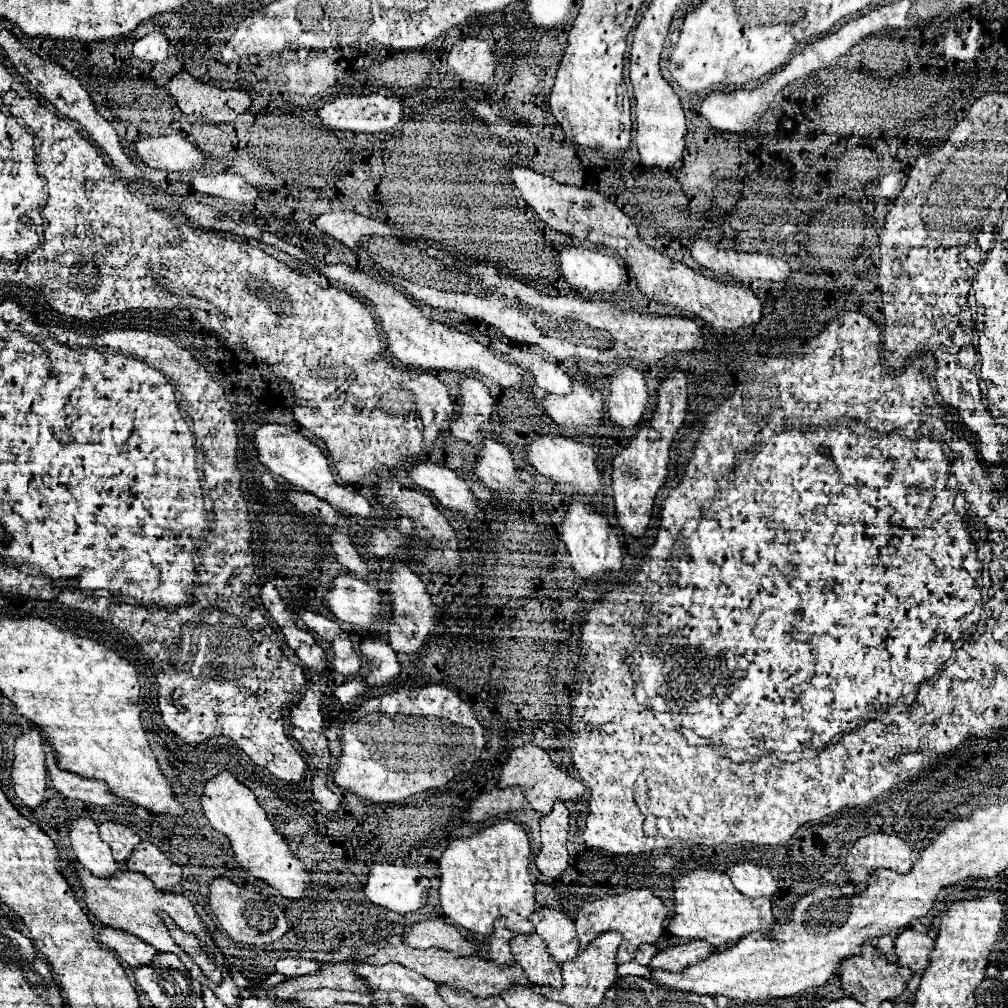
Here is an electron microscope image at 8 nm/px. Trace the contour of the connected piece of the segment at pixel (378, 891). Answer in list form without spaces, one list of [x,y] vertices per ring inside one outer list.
[[[373,864],[369,870],[369,882],[365,896],[387,910],[397,914],[415,912],[427,902],[429,880],[419,874],[417,868],[397,864]]]

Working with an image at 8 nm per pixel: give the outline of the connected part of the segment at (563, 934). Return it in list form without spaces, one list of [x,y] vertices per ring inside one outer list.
[[[537,908],[531,916],[535,932],[547,942],[549,954],[557,964],[563,964],[577,956],[579,938],[575,934],[573,920],[555,908]]]

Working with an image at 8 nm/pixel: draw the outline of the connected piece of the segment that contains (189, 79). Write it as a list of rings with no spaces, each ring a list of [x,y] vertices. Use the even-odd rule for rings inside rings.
[[[179,72],[171,78],[171,84],[169,84],[169,90],[173,94],[173,98],[177,100],[177,106],[181,108],[183,116],[187,118],[193,118],[193,120],[203,120],[203,122],[211,122],[211,124],[223,124],[223,122],[231,122],[235,120],[239,114],[243,114],[249,104],[251,104],[251,98],[247,92],[243,90],[221,90],[221,88],[215,88],[215,86],[209,86],[209,84],[203,84],[199,80],[195,80],[189,72]]]

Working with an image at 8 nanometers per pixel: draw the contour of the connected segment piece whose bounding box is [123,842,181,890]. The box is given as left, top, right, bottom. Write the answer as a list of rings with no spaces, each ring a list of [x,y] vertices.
[[[141,842],[123,866],[149,876],[159,890],[171,890],[181,880],[181,866],[173,864],[157,846],[149,842]]]

